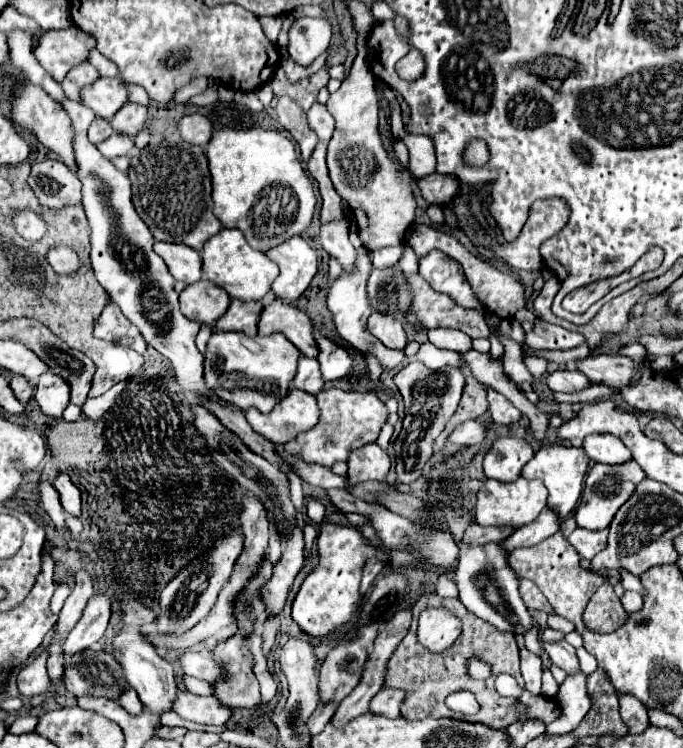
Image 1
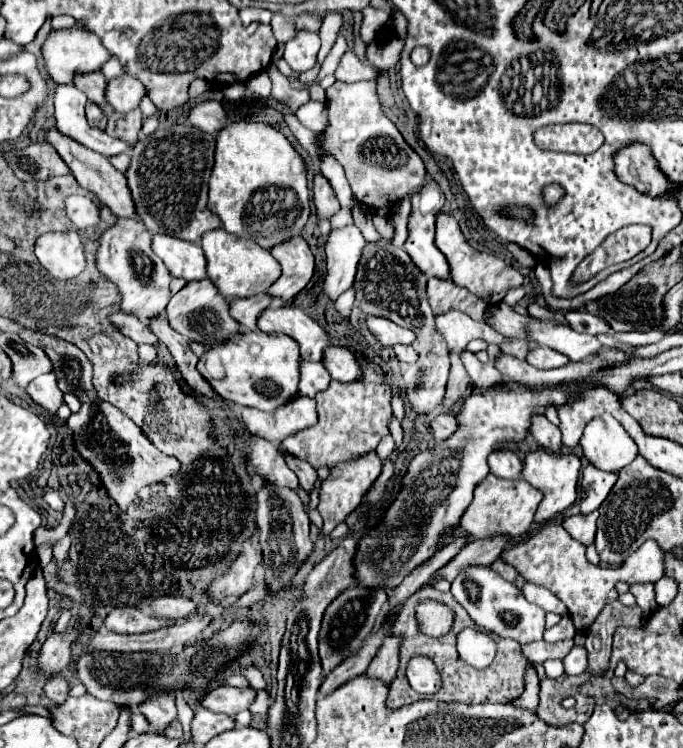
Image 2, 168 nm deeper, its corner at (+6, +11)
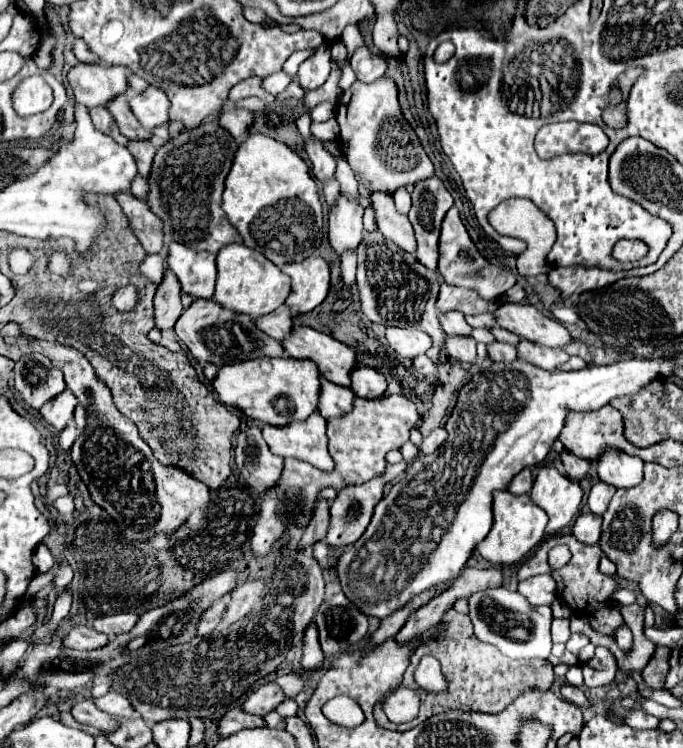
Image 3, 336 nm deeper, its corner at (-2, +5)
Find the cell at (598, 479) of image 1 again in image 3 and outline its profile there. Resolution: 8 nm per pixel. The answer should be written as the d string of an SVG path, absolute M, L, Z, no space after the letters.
M598 481L591 488L587 498L587 505L590 511L594 514L602 515L607 510L613 494L615 494L613 486Z

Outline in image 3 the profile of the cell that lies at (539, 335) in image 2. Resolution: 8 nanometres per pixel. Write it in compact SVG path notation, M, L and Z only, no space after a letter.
M503 302L493 312L493 316L501 328L539 346L563 348L565 344L573 342L561 322L557 322L555 318L547 318L527 302Z

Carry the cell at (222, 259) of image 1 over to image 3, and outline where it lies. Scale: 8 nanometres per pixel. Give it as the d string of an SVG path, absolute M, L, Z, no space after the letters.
M227 244L217 256L217 288L215 302L233 312L249 314L251 318L261 318L273 310L277 310L291 292L289 278L263 254L247 248L245 244Z

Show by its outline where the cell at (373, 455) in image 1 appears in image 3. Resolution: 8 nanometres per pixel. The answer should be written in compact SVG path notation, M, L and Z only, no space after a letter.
M399 462L399 464L389 464L387 466L387 472L379 478L373 478L365 484L359 484L359 486L345 486L343 490L339 490L333 506L331 506L331 522L329 522L329 532L327 532L327 544L329 546L349 546L353 542L357 542L363 534L363 530L369 526L371 522L371 514L373 514L373 508L375 504L383 498L383 486L389 482L389 480L395 480L399 478L407 468L407 462Z

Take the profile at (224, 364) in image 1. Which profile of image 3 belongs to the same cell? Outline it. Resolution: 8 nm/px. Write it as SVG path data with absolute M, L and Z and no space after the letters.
M255 358L245 362L225 364L213 388L219 394L219 400L225 406L239 408L245 416L271 424L271 426L287 426L293 420L305 420L313 412L317 412L319 404L319 370L311 360L295 360L295 358Z

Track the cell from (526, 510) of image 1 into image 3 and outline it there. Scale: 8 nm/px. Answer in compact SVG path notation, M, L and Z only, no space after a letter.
M511 492L493 494L493 528L487 538L477 546L477 552L491 564L517 564L529 556L529 552L543 540L547 526L547 514L539 510L529 498L529 494L515 496Z

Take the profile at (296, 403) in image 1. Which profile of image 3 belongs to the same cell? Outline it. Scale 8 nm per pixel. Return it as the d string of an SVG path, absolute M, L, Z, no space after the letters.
M319 412L303 422L291 422L283 428L263 426L263 438L269 450L281 458L297 458L321 470L333 470L333 458L327 452L325 420Z

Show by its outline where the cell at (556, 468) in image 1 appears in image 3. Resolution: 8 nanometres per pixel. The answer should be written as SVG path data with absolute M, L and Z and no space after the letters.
M541 468L529 494L531 502L535 502L549 516L545 530L549 536L565 528L579 514L581 496L581 486L571 482L567 476L561 476L555 468Z

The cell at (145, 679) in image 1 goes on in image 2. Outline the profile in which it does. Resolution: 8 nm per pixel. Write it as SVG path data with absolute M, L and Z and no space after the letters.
M157 692L151 696L151 700L145 700L139 704L141 714L161 732L167 724L171 724L177 718L175 708L175 694L173 692Z

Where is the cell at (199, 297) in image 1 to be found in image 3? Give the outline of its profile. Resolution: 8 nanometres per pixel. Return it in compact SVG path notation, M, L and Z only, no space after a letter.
M195 300L175 322L175 334L179 340L189 348L195 360L211 362L217 368L225 366L227 362L243 362L253 358L265 358L265 356L283 356L283 346L279 340L263 334L253 318L247 318L247 314L235 314L231 310L223 310L215 300Z

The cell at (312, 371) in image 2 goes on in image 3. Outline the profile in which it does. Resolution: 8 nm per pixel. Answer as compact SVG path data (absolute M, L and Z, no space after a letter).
M321 378L321 398L319 398L319 414L325 420L331 418L341 418L343 414L351 412L355 394L351 388L345 386L335 386L333 382L327 382Z

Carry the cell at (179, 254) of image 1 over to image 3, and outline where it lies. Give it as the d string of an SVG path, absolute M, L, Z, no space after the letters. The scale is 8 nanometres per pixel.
M171 242L167 248L169 248L167 264L177 274L183 292L193 298L211 300L217 280L215 254L195 252L177 242Z

